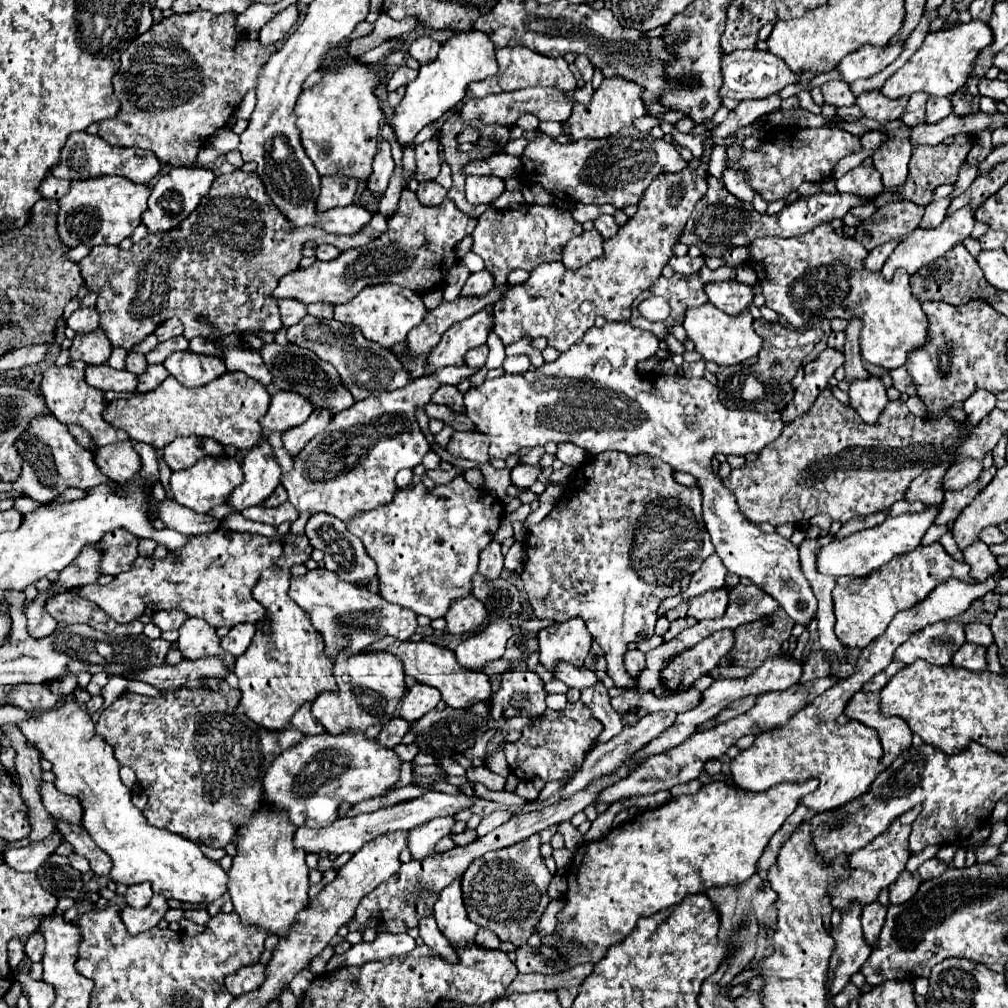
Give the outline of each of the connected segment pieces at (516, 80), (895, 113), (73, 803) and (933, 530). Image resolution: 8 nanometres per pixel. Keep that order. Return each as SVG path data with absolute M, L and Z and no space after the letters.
M501 47L495 51L495 59L499 63L499 71L495 77L487 77L485 81L479 83L471 83L469 91L475 97L487 97L493 93L503 93L503 91L517 91L523 87L555 87L561 89L565 93L571 93L577 89L577 79L573 77L567 61L563 57L551 59L551 57L543 57L541 53L535 53L527 47Z
M879 89L861 93L857 97L857 105L861 107L863 115L869 119L877 121L891 121L891 119L901 119L905 113L909 97L899 97L899 99L889 99L885 97Z
M41 783L39 793L41 793L41 803L49 811L49 815L59 817L59 819L73 823L73 825L81 823L83 809L75 797L59 793L53 783Z
M936 525L930 526L921 540L921 545L927 546L931 545L931 543L937 542L940 537L948 531L947 526L945 525Z

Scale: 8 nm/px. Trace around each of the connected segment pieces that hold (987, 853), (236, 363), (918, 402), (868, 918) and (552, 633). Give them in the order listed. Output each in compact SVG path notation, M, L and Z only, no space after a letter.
M985 843L985 845L979 845L975 849L975 853L977 853L977 863L987 863L987 861L993 861L999 855L999 847Z
M239 335L223 337L217 341L217 345L223 345L223 349L227 349L227 357L225 357L227 371L241 371L247 377L259 381L263 387L271 385L271 373L267 371L261 355L251 353L251 349L239 349Z
M917 395L909 397L909 399L906 401L906 404L909 408L909 411L913 413L916 417L926 417L927 411L925 408L925 405L920 397Z
M873 901L871 905L865 905L863 907L863 913L861 913L861 923L863 923L863 933L865 933L865 939L869 943L877 941L879 937L879 931L885 923L885 913L887 913L887 907L881 905L879 901Z
M569 619L567 623L557 623L537 633L539 641L539 661L549 671L557 661L567 661L575 667L583 667L585 657L591 649L591 633L583 619Z

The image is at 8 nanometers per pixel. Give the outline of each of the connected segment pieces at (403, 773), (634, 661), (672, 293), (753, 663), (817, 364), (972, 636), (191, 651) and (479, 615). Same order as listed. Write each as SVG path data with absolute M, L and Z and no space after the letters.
M406 762L401 765L400 777L399 781L394 785L395 789L404 787L409 783L412 783L412 781L414 780L414 777L412 775L412 767L413 763L411 762Z
M639 649L627 651L625 669L631 673L631 677L639 677L639 673L643 671L643 665L645 665L645 653L641 653Z
M703 267L699 273L693 273L693 275L679 275L679 273L675 273L671 279L659 277L649 291L651 291L651 295L661 295L661 297L667 299L667 303L671 305L671 315L665 321L661 321L661 323L651 323L645 317L641 317L641 313L637 311L637 305L635 305L633 315L631 315L631 325L633 327L639 327L639 329L647 329L655 337L665 339L665 333L669 333L675 323L681 323L683 321L683 313L685 313L687 307L699 307L699 305L703 305L707 301L707 295L703 291L703 285L705 283L711 283L711 281L729 281L729 279L735 279L735 269L733 267L721 267L717 271L711 271L709 267Z
M777 609L775 613L771 613L771 617L763 617L755 623L741 625L739 629L735 629L735 647L729 651L729 657L725 655L719 661L719 665L715 669L711 669L709 675L713 679L725 679L725 677L731 679L731 677L751 675L753 669L763 665L763 661L767 657L783 655L783 641L789 639L793 625L795 625L795 621L791 621L791 617L787 617L787 613L783 613L783 609Z
M825 349L815 361L805 365L805 379L801 383L801 387L797 387L793 403L787 405L787 409L781 413L783 421L789 423L795 417L803 415L809 405L815 401L815 397L827 387L827 381L833 377L833 373L845 363L845 355L843 351L837 349Z
M967 623L965 625L965 635L967 635L967 641L975 643L975 645L989 647L993 643L991 629L987 625L983 625L983 623Z
M187 619L179 629L179 651L187 659L205 659L205 657L221 657L225 667L235 663L235 657L221 649L215 627L207 625L203 619Z
M461 597L457 601L451 601L449 611L445 613L447 631L453 635L463 633L475 633L485 625L487 609L483 609L483 603L475 597Z

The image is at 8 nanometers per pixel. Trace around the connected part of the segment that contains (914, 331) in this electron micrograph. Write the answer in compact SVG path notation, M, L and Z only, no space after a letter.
M841 219L830 223L799 237L763 237L749 245L751 257L747 263L759 277L765 305L777 311L795 329L815 325L819 319L861 319L863 359L885 369L905 365L907 355L927 339L927 317L921 303L911 295L909 275L897 269L893 279L885 281L881 273L867 271L863 267L869 255L867 249L851 237L837 235L835 229L844 227Z

